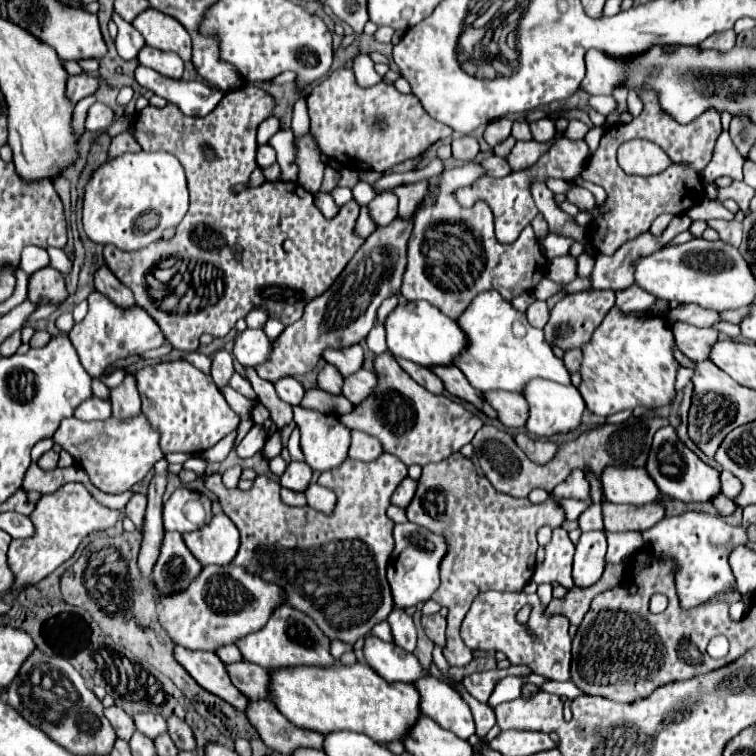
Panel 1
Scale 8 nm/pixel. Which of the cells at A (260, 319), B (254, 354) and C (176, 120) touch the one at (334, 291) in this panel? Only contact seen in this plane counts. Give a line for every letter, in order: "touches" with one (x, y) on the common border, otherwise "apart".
A: apart
B: touches (268, 357)
C: touches (328, 287)

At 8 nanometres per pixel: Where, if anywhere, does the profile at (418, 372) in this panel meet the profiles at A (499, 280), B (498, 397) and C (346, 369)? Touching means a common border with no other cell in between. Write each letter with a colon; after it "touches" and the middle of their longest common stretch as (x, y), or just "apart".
A: apart
B: apart
C: apart

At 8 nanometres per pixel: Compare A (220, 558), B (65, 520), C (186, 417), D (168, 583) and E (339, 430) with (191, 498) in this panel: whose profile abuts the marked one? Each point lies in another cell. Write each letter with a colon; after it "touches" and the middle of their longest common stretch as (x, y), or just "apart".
A: touches (200, 527)
B: apart
C: apart
D: touches (175, 531)
E: apart

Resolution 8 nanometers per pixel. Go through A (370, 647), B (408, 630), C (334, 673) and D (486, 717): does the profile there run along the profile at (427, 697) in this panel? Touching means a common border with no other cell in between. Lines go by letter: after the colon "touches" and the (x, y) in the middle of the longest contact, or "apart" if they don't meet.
A: touches (420, 678)
B: apart
C: touches (419, 698)
D: touches (459, 695)

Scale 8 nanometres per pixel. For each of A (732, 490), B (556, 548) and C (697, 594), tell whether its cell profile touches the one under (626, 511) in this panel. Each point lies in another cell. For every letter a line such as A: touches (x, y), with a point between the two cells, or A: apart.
A: apart
B: apart
C: touches (653, 526)

